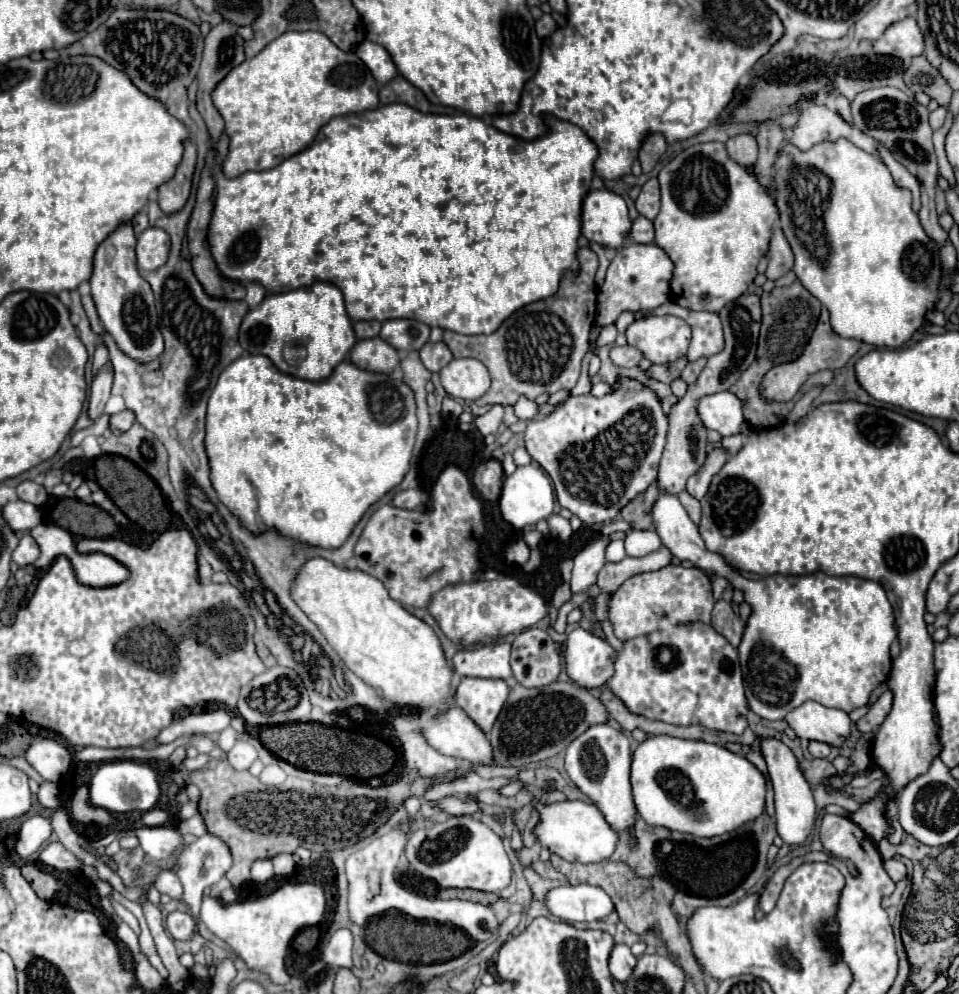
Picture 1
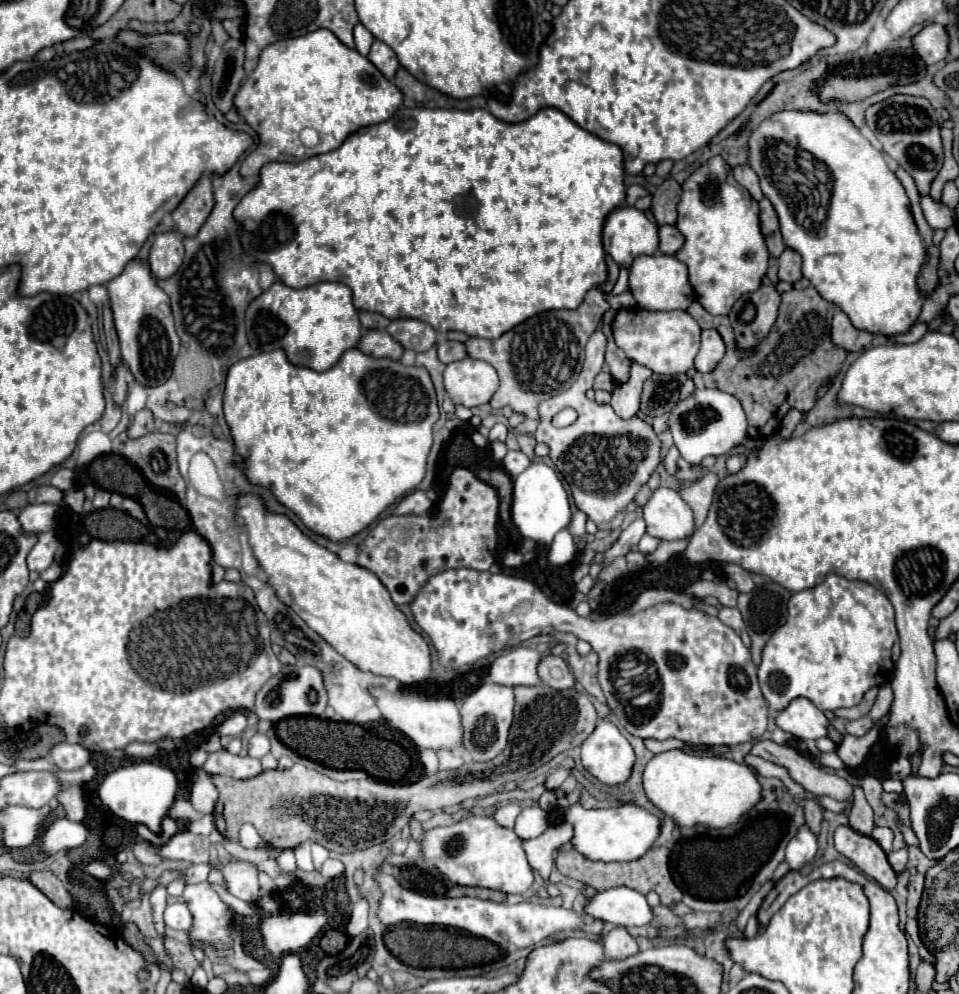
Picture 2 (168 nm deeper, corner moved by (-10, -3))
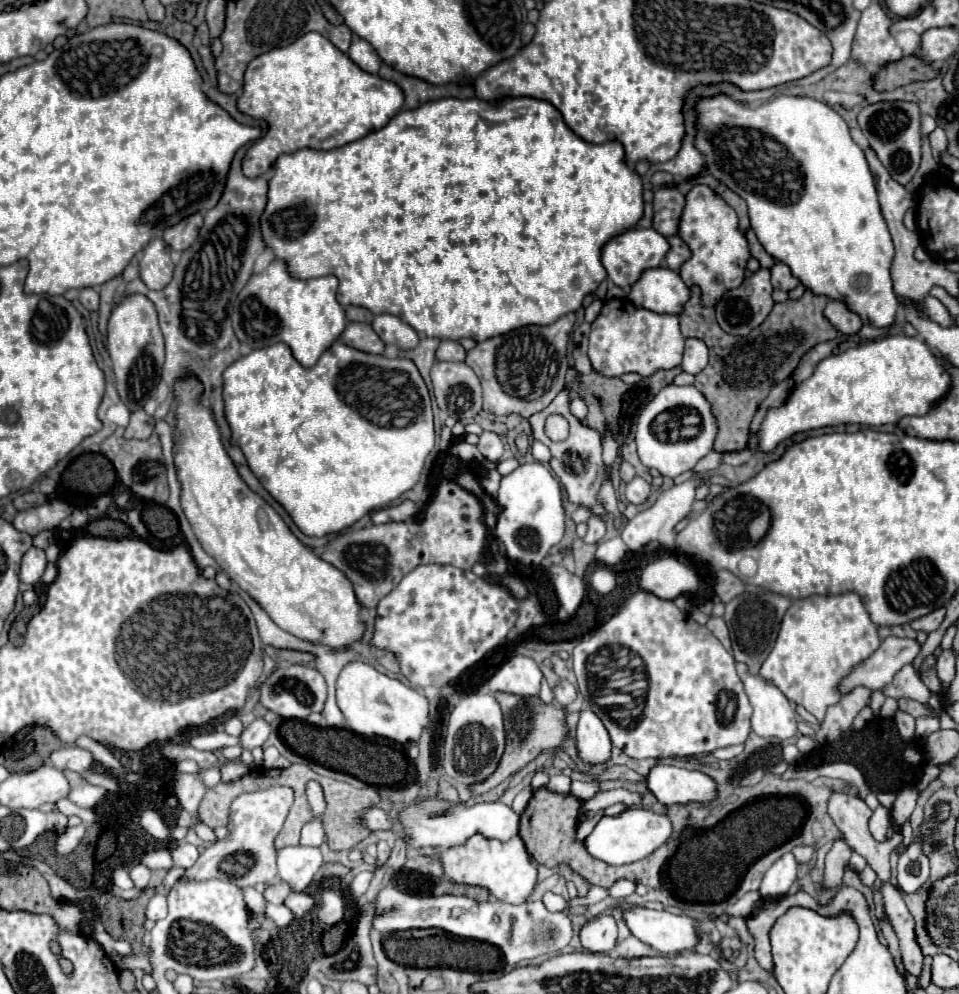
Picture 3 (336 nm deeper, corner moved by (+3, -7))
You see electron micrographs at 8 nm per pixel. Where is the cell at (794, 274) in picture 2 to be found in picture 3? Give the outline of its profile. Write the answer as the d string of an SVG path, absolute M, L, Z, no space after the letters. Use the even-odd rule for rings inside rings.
M777 262L771 268L771 284L773 284L773 288L781 288L781 290L789 292L789 290L793 290L799 284L799 280L791 274L791 270L789 270L787 264Z

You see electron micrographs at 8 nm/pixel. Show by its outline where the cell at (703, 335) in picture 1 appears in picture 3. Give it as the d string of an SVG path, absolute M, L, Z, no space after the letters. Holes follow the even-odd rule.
M697 338L685 340L685 352L681 368L689 374L699 374L707 366L707 346Z

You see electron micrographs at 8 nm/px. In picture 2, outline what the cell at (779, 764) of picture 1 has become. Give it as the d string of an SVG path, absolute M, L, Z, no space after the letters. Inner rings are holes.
M802 824L802 828L798 828L796 836L786 846L786 862L790 864L790 870L798 870L804 864L808 864L816 856L816 850L818 850L816 834L810 830L808 824Z

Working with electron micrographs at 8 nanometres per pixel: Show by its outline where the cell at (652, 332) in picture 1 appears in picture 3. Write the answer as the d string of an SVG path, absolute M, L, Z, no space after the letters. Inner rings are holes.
M611 298L591 324L587 354L593 370L603 376L623 376L627 372L651 376L657 370L669 370L681 364L683 342L685 338L681 336L675 314L655 314L637 308L629 298Z

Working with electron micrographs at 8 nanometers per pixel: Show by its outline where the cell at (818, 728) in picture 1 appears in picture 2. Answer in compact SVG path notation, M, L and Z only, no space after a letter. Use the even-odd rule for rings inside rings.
M796 698L786 710L776 714L776 724L800 740L818 740L828 736L828 718L810 700Z

